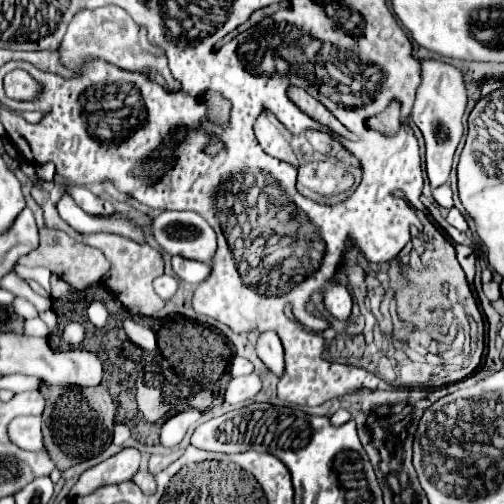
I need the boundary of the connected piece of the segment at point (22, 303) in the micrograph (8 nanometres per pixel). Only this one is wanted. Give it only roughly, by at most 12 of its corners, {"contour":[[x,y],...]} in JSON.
{"contour":[[16,298],[12,308],[20,318],[36,318],[36,308],[26,298]]}

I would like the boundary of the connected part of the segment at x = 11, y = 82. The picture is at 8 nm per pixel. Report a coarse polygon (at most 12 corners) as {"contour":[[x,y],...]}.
{"contour":[[24,70],[6,74],[10,98],[26,100],[40,94],[40,84]]}

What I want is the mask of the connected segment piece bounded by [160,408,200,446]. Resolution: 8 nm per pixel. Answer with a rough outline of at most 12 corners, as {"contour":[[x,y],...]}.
{"contour":[[188,408],[166,420],[160,442],[176,446],[186,430],[200,418],[200,410]]}

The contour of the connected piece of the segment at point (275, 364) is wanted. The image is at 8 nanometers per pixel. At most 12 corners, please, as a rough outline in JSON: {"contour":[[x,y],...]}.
{"contour":[[276,332],[258,336],[258,358],[276,376],[284,372],[284,348]]}

